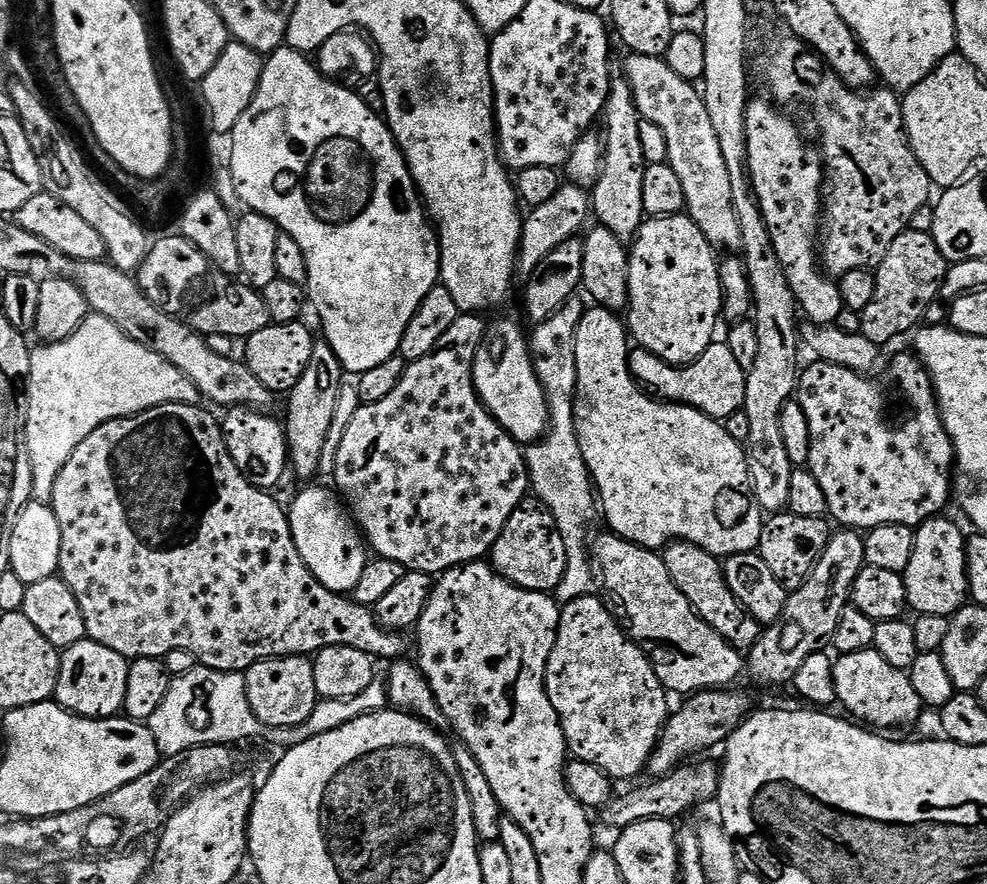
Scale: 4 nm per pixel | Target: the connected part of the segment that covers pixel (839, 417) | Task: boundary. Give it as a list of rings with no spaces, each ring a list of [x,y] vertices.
[[[911,351],[908,352],[893,358],[892,365],[885,370],[881,380],[871,380],[873,378],[871,375],[823,362],[812,362],[816,364],[810,365],[805,372],[803,369],[799,373],[798,399],[806,414],[806,422],[810,422],[810,438],[812,439],[806,466],[814,474],[814,478],[818,478],[818,486],[822,486],[822,494],[826,494],[828,516],[845,529],[867,530],[883,524],[904,524],[907,528],[915,529],[926,521],[939,517],[943,513],[940,511],[948,504],[948,495],[952,492],[952,464],[954,468],[956,448],[952,444],[951,436],[944,429],[943,422],[940,421],[940,407],[936,404],[936,391],[932,388],[932,379],[928,370],[919,356]]]

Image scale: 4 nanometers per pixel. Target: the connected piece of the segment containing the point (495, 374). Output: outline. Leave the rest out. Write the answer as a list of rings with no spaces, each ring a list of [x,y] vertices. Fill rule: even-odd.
[[[496,320],[487,325],[484,340],[476,351],[476,361],[472,367],[472,380],[476,383],[476,393],[484,403],[488,413],[512,435],[517,442],[535,442],[548,431],[548,403],[542,386],[532,365],[530,340],[512,320]]]

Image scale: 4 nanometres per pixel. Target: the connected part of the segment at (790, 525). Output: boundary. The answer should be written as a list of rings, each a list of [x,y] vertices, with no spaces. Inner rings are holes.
[[[787,510],[777,512],[764,520],[758,551],[762,562],[770,566],[774,578],[778,578],[784,588],[795,590],[807,580],[822,558],[833,531],[833,525],[823,516],[803,516]]]

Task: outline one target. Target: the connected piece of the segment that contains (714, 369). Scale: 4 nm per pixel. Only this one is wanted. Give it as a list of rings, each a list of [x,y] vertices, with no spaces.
[[[713,342],[694,363],[683,366],[668,364],[645,348],[636,346],[628,353],[628,372],[653,397],[664,402],[684,404],[687,408],[697,408],[711,420],[723,422],[730,418],[730,414],[744,407],[748,373],[738,366],[727,342]]]

